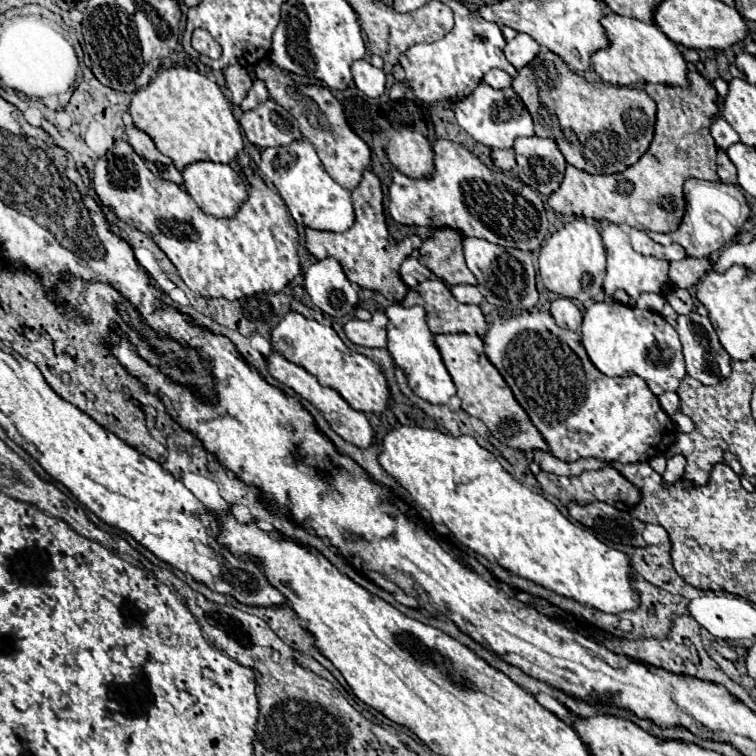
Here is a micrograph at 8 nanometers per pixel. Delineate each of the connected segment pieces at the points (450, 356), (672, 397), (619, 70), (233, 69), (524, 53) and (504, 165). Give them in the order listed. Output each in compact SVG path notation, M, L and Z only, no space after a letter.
M468 333L436 335L436 345L442 353L448 373L454 379L458 397L462 399L462 409L468 415L484 421L484 425L490 429L490 433L508 447L514 447L520 451L534 451L534 449L548 451L548 445L546 445L542 433L534 427L528 413L516 401L512 389L502 379L498 369L488 361L488 357L484 353L484 343L478 335L468 335Z
M664 393L658 397L660 399L660 405L662 409L668 413L668 415L674 415L678 411L678 395L676 393Z
M616 13L606 15L602 25L608 37L612 37L612 45L592 55L592 67L606 83L626 87L642 87L644 83L690 87L688 63L684 61L680 49L658 27Z
M230 65L224 71L224 77L226 77L226 87L228 87L230 95L232 95L232 103L240 105L246 99L248 89L252 87L252 77L240 65Z
M518 33L512 41L506 43L504 47L504 55L506 59L516 67L522 69L524 65L528 65L536 55L540 53L540 45L526 33Z
M494 149L492 151L492 161L498 169L502 171L512 171L516 167L516 157L514 149Z

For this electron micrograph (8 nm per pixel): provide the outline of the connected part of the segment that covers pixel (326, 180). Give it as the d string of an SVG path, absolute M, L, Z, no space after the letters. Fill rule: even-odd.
M294 141L292 145L272 147L262 151L260 169L268 181L278 189L282 199L286 201L296 225L318 229L318 231L334 231L344 233L354 225L354 207L350 199L350 191L340 187L324 169L316 149L306 141Z

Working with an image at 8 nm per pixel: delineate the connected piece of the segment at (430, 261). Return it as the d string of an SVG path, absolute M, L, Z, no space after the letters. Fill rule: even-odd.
M440 229L420 247L420 263L446 285L476 285L476 277L466 267L462 251L464 235L454 229Z

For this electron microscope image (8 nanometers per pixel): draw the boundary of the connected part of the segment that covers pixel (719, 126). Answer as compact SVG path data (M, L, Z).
M718 117L718 119L714 121L714 125L712 125L712 137L716 139L716 145L718 145L722 151L726 151L730 145L734 145L734 143L740 141L738 133L728 125L728 121L726 121L724 117Z

